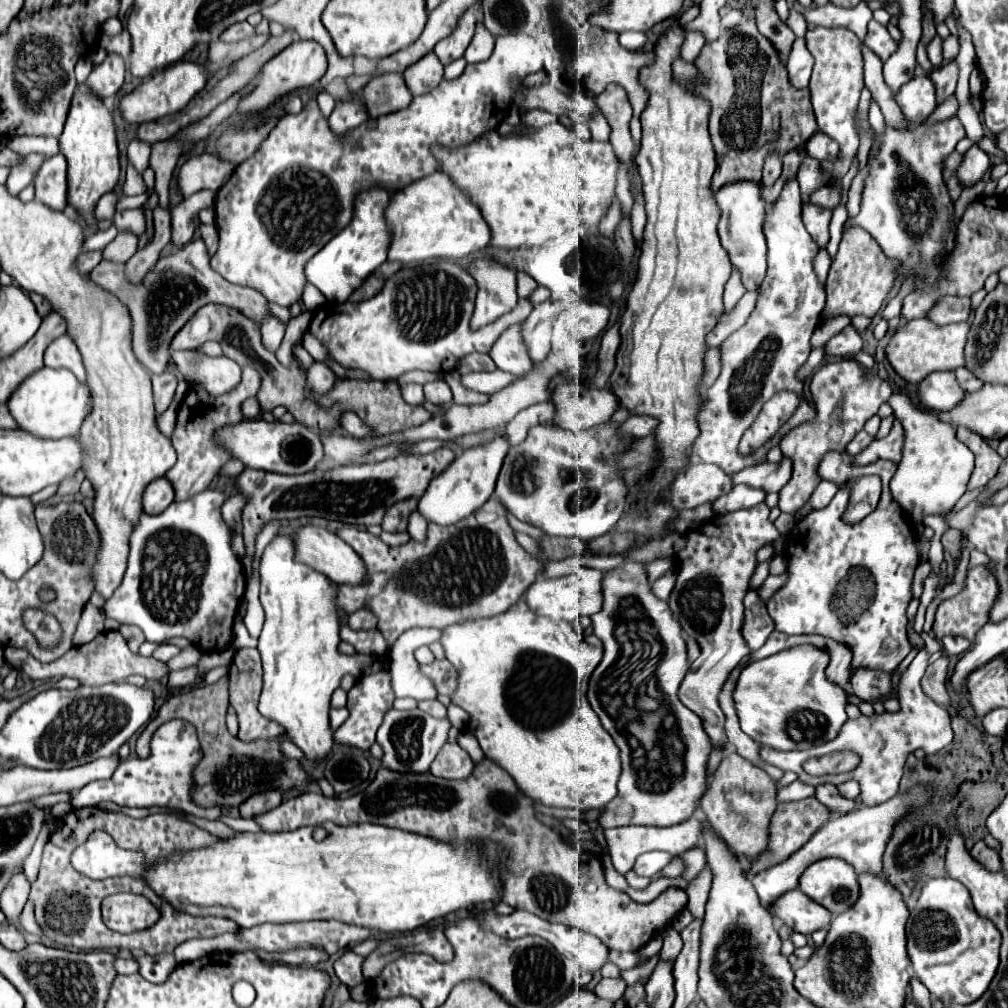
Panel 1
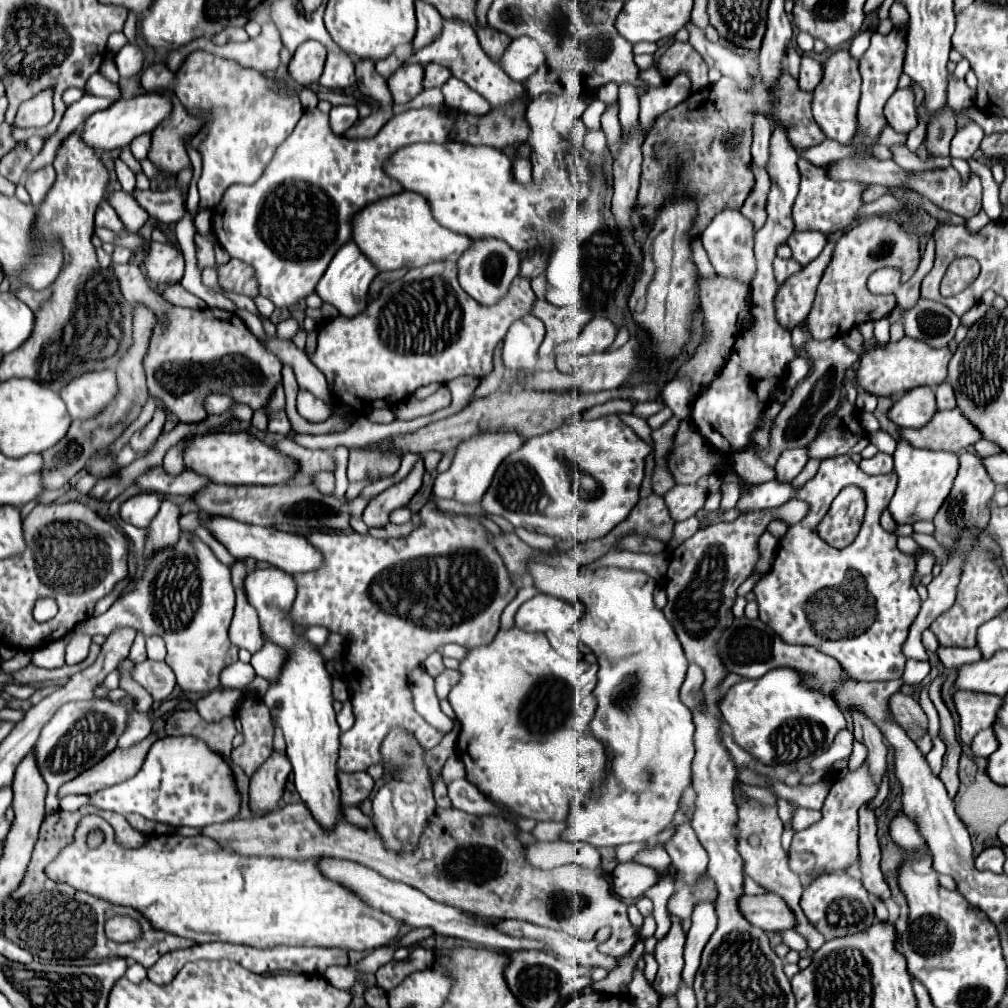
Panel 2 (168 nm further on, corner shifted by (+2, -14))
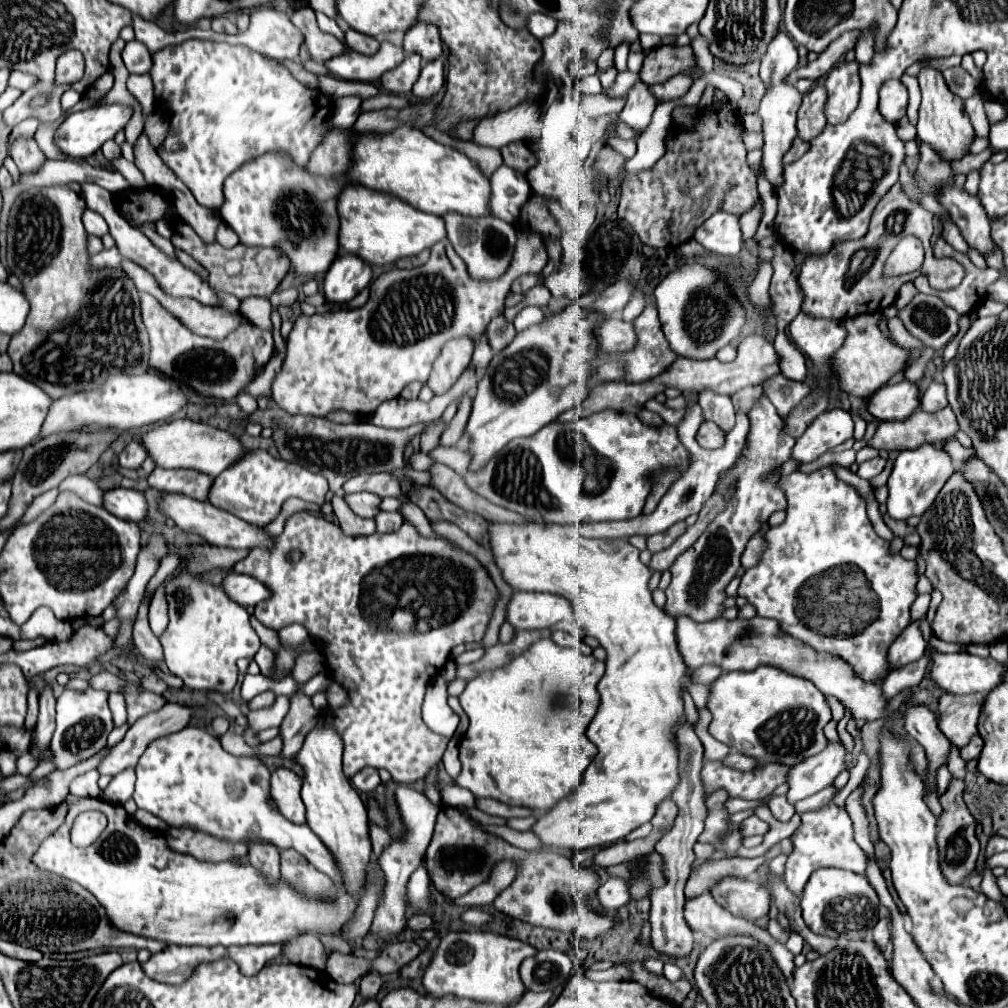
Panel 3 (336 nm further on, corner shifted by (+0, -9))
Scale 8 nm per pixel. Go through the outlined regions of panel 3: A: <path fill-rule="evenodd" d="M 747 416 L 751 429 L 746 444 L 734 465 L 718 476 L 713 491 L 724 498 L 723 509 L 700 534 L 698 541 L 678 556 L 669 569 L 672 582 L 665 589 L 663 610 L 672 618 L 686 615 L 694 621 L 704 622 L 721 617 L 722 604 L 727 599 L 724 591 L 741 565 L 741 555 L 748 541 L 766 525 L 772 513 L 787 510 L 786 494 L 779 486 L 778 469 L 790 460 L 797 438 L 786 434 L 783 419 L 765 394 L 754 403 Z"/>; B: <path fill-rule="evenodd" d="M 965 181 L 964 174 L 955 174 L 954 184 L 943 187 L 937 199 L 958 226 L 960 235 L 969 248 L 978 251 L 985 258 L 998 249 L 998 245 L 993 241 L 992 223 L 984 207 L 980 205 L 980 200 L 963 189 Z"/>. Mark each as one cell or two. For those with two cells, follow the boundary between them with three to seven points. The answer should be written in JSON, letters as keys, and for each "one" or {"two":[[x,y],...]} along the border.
{"A":"one","B":"one"}

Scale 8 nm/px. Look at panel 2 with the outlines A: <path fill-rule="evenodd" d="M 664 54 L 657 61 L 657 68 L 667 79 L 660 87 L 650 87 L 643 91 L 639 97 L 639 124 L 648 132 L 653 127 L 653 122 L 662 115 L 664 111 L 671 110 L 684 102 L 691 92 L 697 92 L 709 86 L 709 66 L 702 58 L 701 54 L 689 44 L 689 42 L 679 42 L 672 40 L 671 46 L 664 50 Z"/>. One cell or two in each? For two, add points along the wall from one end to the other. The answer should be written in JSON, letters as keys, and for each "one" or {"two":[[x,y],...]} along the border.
{"A":{"two":[[667,80],[680,72],[684,73],[691,82],[692,91]]}}

